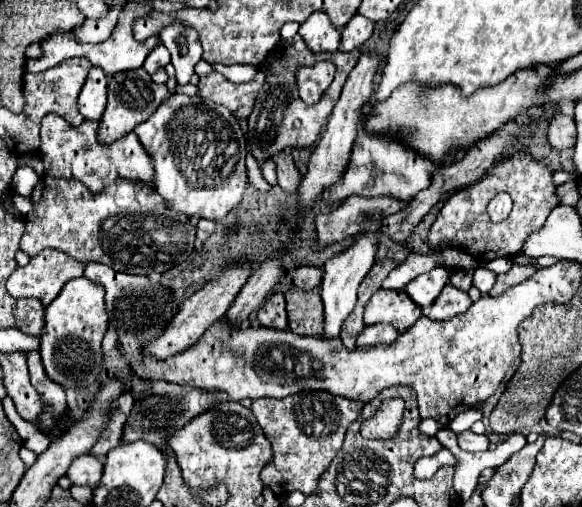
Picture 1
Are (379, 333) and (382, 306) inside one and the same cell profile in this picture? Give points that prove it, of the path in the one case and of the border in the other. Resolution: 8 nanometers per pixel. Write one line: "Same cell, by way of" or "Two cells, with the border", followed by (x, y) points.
Two cells, with the border (365, 325), (375, 325), (376, 323), (390, 324), (393, 325), (399, 331), (399, 333)

